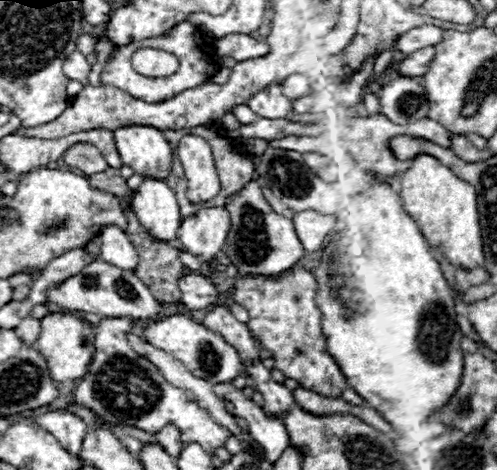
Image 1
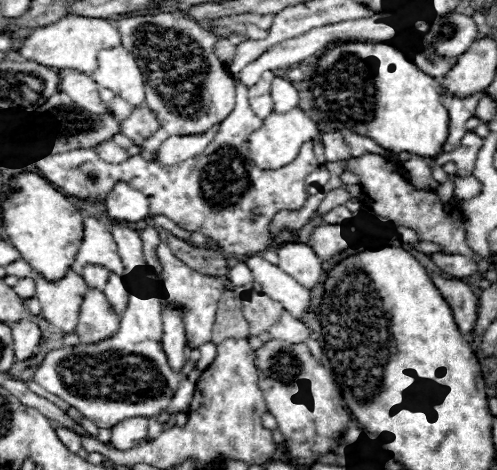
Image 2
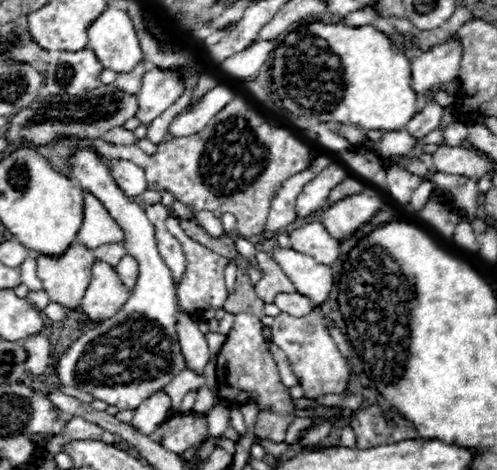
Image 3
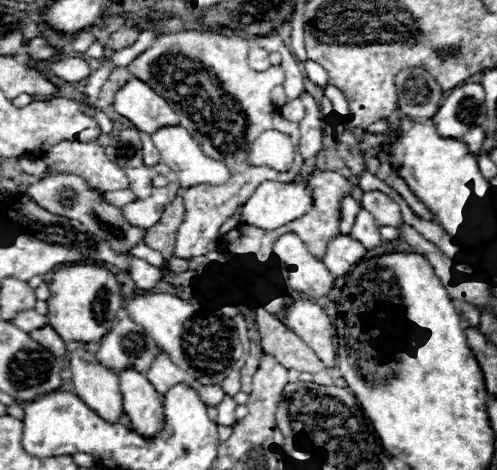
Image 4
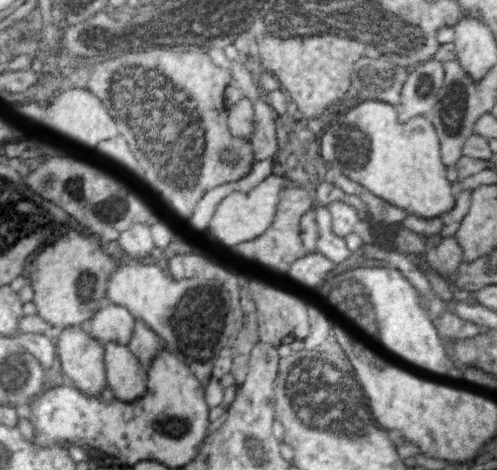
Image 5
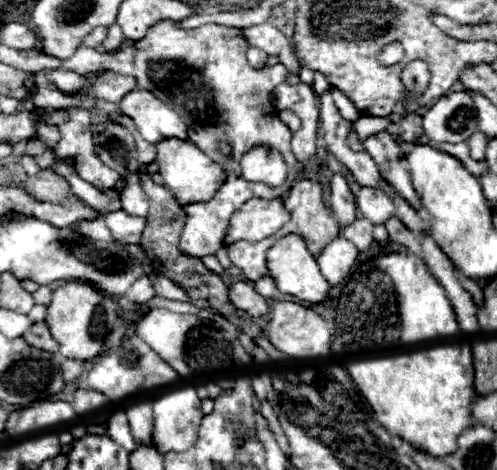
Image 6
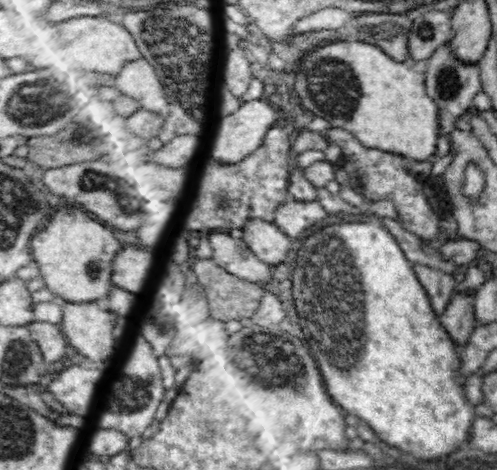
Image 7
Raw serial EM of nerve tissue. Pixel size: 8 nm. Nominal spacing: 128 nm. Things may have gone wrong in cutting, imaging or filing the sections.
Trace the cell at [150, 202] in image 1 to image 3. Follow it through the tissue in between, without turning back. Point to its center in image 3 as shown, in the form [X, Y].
[112, 35]

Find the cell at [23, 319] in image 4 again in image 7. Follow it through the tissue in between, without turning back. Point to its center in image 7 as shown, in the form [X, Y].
[51, 313]

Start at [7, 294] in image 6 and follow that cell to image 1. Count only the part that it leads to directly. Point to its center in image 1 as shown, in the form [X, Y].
[0, 292]

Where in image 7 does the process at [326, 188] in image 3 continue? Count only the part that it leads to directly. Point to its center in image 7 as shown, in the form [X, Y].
[319, 174]

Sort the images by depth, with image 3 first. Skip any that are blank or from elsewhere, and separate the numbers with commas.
3, 2, 7, 5, 4, 6, 1

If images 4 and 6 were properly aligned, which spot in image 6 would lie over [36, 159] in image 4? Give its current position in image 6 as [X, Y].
[35, 155]

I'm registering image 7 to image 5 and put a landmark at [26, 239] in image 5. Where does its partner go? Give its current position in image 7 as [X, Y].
[32, 229]

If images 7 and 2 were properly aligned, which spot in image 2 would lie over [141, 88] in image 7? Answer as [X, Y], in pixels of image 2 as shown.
[124, 91]

